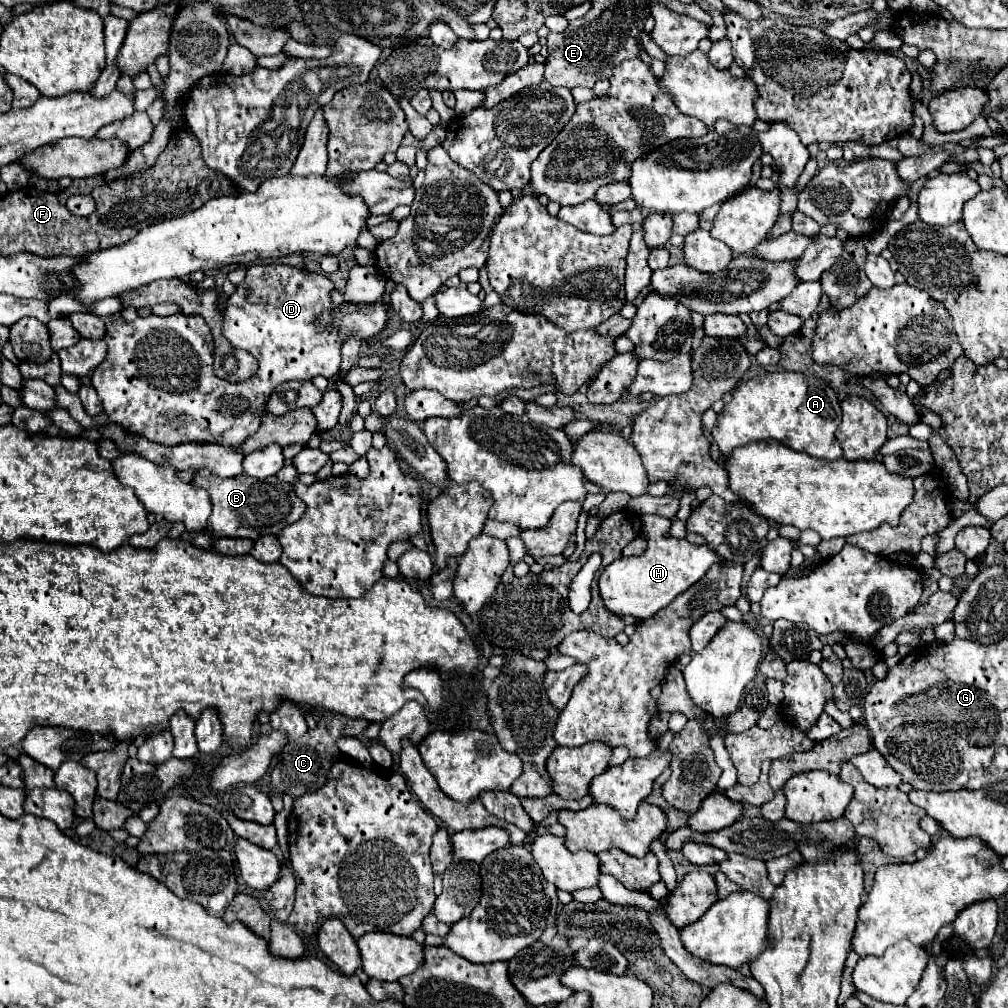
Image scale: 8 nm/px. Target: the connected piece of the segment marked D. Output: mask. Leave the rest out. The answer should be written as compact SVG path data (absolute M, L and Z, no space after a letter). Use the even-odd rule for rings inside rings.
M255 264L255 266L249 266L247 268L247 276L245 280L235 288L235 292L227 298L225 302L225 308L223 308L223 336L233 344L233 348L243 348L247 352L251 352L257 362L259 362L259 370L255 376L251 376L249 380L245 382L227 382L223 378L217 378L215 372L213 372L213 358L215 358L215 340L213 340L213 334L211 334L211 328L209 324L201 318L201 316L193 316L193 314L173 314L173 316L147 316L147 318L137 318L135 322L125 322L123 318L117 318L113 322L109 322L107 326L107 334L105 334L105 342L109 346L109 352L107 352L107 358L105 362L101 362L101 366L97 366L91 374L91 384L93 388L97 390L99 394L99 400L103 402L103 410L105 414L109 416L111 422L115 424L121 424L125 426L127 430L135 432L135 434L141 434L145 438L149 438L151 442L159 442L159 444L165 444L165 446L175 446L175 444L183 444L183 442L193 442L193 444L221 444L221 446L227 446L227 448L233 448L233 450L239 450L241 444L253 436L259 426L261 426L261 416L265 414L265 406L271 398L271 392L283 384L283 382L289 382L289 380L311 380L313 376L321 374L325 378L333 378L337 372L339 372L339 366L341 366L341 330L337 330L339 326L333 324L333 322L327 322L325 326L319 324L319 318L325 314L325 312L333 312L335 304L331 302L331 292L335 290L333 282L325 276L325 274L319 274L319 272L307 272L303 268L295 268L295 266L287 266L287 264Z

